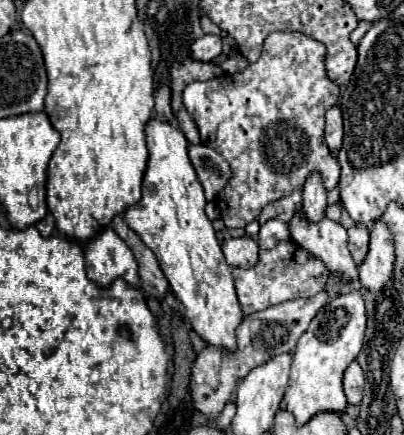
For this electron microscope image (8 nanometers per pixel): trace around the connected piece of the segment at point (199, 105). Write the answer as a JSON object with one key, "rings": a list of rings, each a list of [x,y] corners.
{"rings":[[[272,32],[264,42],[262,56],[240,74],[192,82],[184,88],[184,106],[200,130],[202,144],[212,146],[232,166],[232,178],[216,198],[226,228],[244,228],[258,220],[266,204],[300,190],[314,172],[320,172],[328,192],[338,184],[340,166],[324,142],[324,114],[328,108],[336,106],[340,88],[326,76],[324,58],[326,48],[314,38],[300,32]]]}

